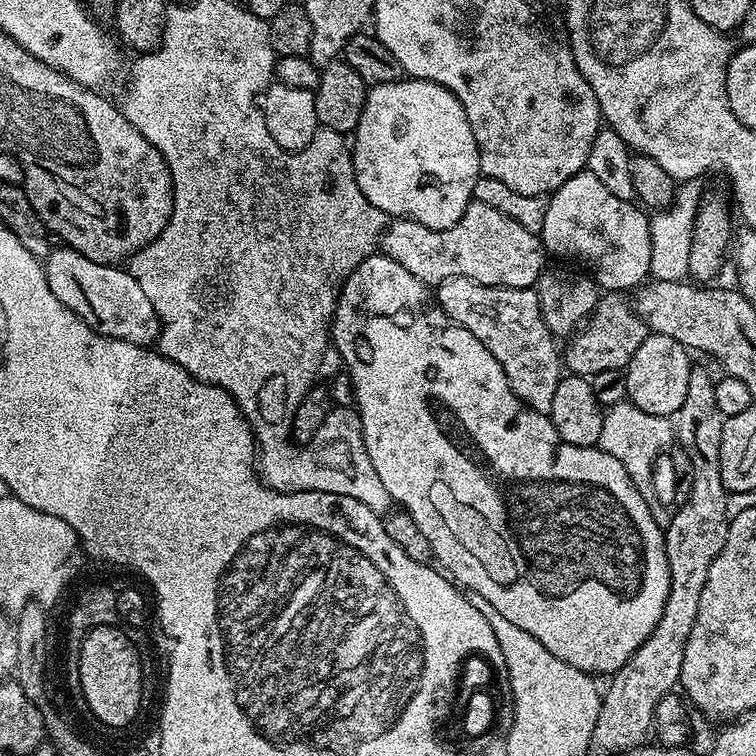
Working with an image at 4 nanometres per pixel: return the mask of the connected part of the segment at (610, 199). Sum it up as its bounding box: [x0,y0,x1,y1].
[540,170,652,291]

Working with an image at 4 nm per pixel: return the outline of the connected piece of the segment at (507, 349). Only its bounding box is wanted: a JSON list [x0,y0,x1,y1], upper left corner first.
[434,278,562,413]

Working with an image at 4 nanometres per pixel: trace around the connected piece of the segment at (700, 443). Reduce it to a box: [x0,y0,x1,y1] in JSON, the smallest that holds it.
[591,366,730,752]

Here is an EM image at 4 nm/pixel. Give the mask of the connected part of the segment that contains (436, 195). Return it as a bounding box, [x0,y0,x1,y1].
[350,78,481,228]

